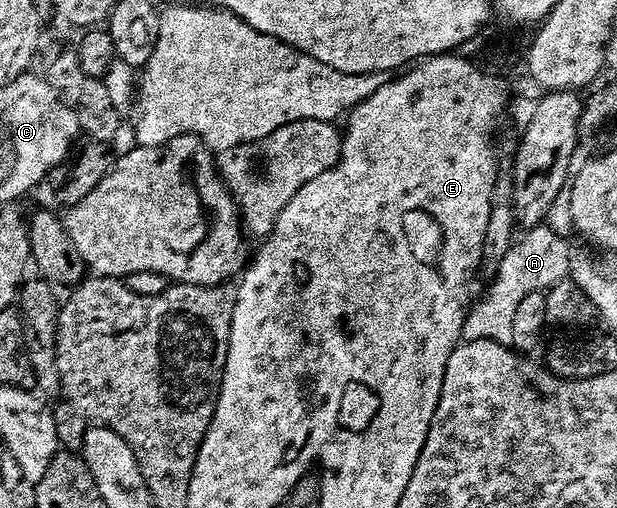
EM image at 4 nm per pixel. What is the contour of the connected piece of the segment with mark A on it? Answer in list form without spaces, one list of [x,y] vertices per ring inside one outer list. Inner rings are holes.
[[[539,224],[527,229],[524,238],[513,243],[506,256],[498,264],[495,277],[489,283],[484,298],[476,303],[465,315],[465,329],[470,331],[471,339],[492,339],[499,344],[511,343],[513,334],[511,326],[515,311],[526,294],[535,291],[547,291],[558,282],[567,279],[568,255],[557,248],[561,246],[561,238],[547,224]]]

